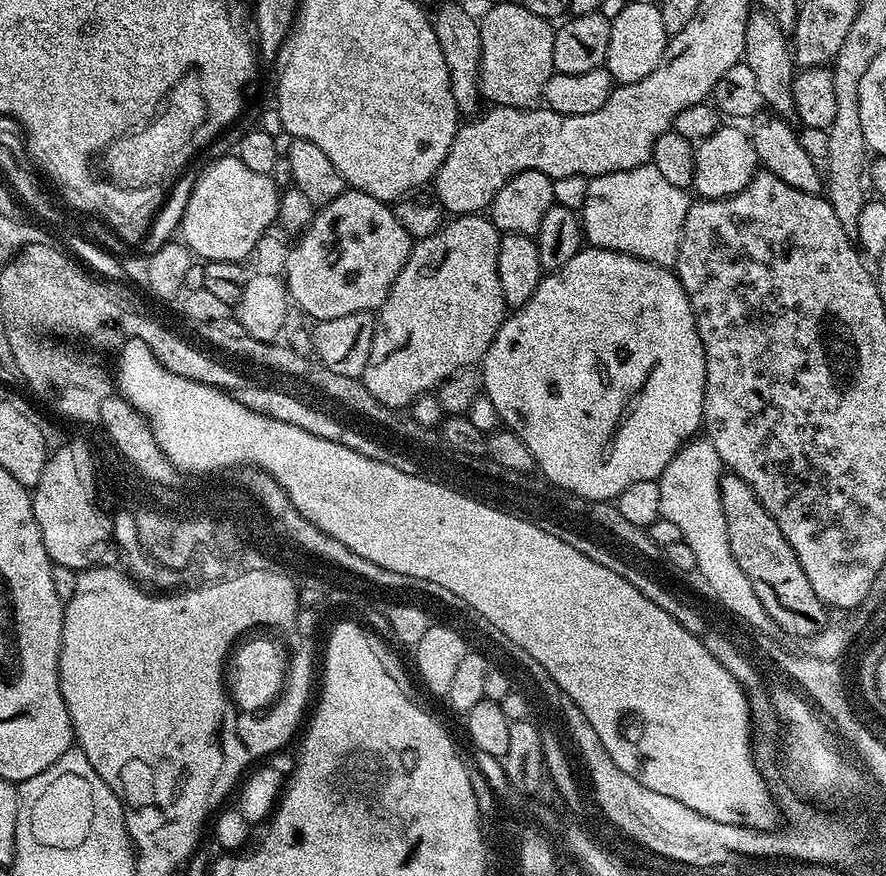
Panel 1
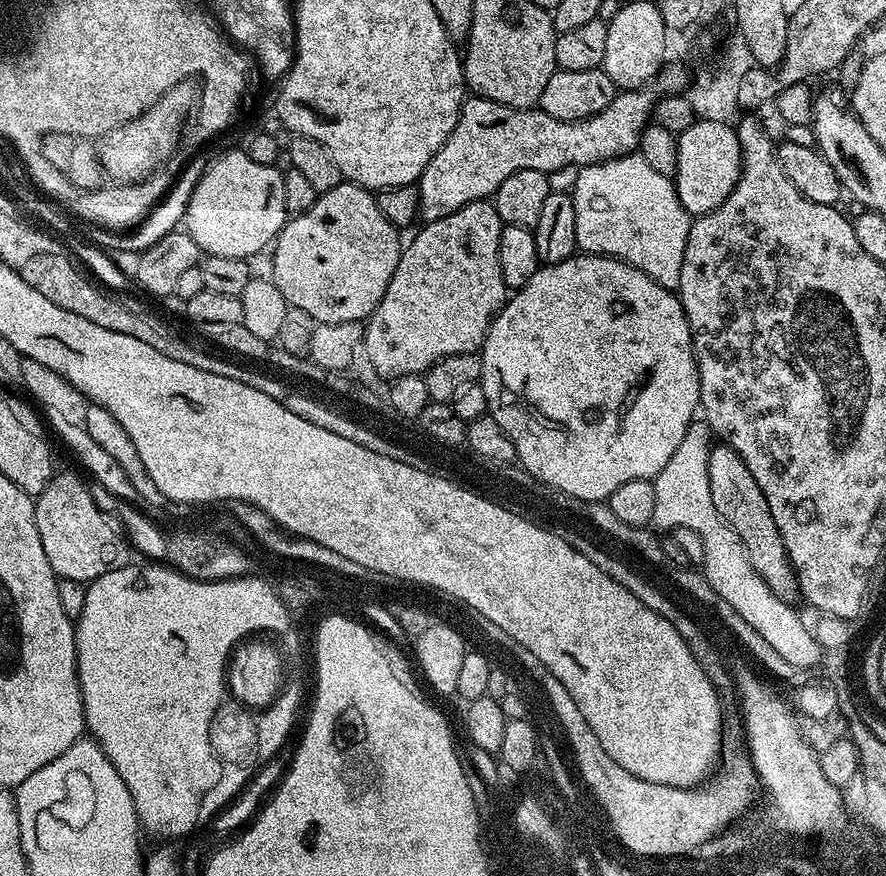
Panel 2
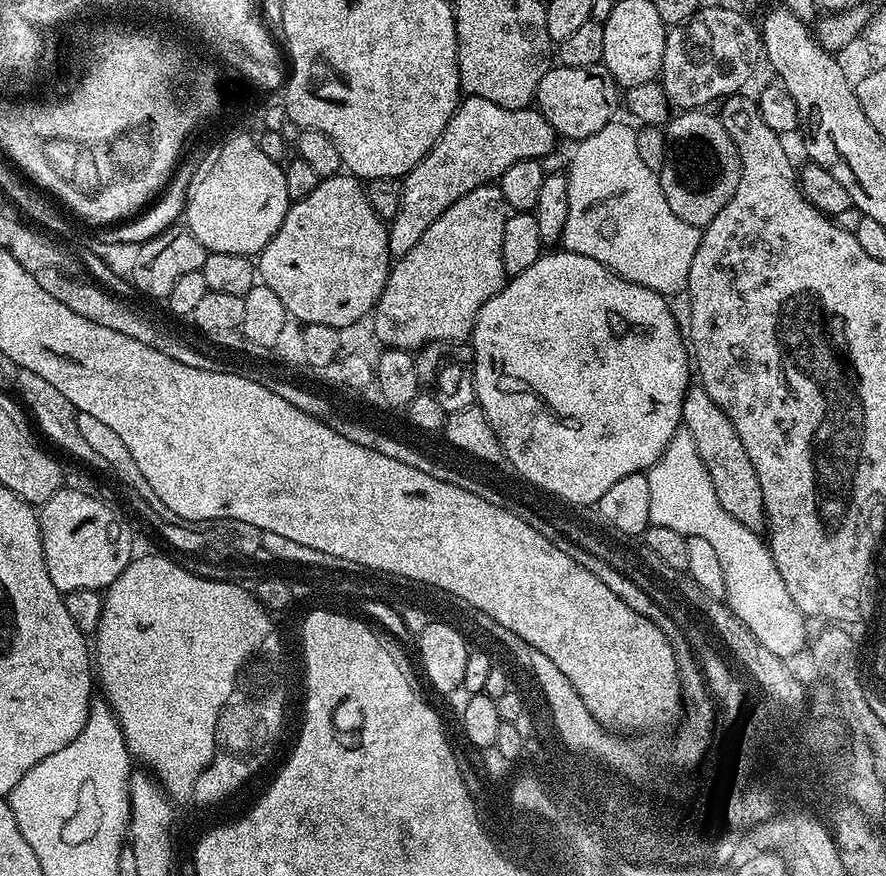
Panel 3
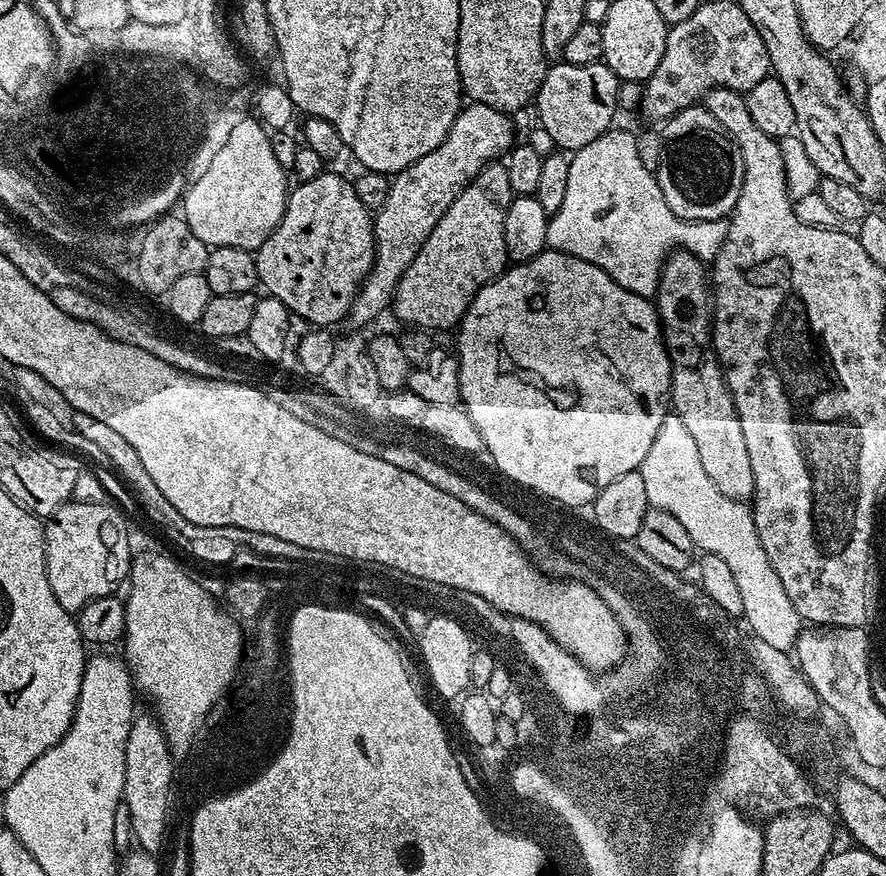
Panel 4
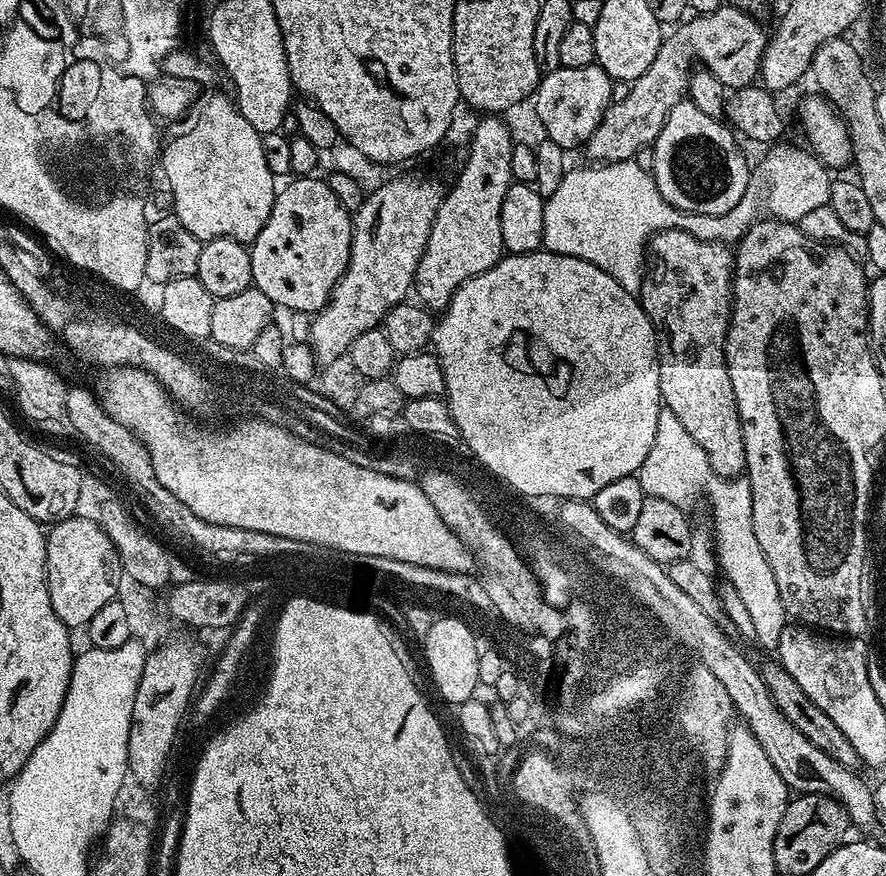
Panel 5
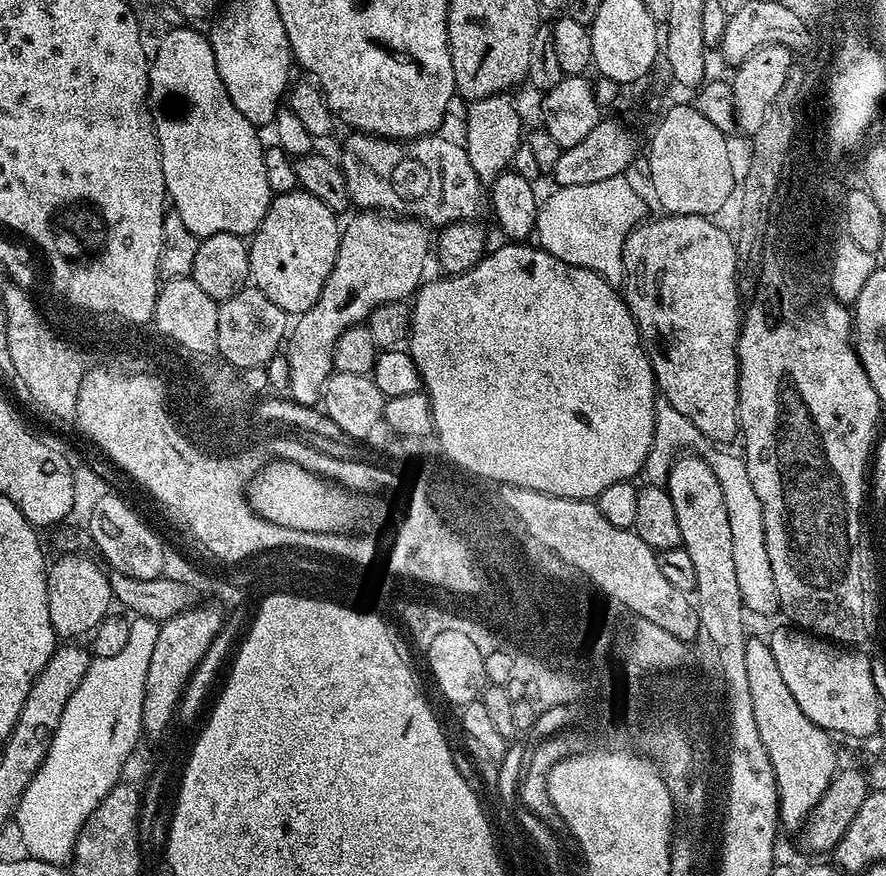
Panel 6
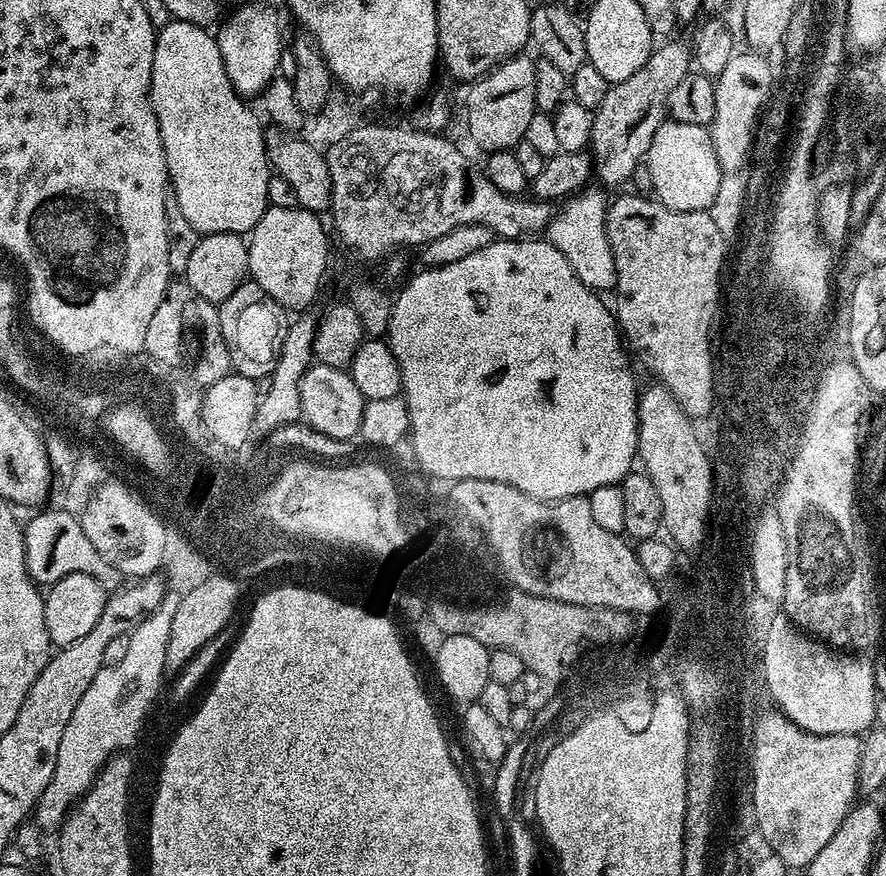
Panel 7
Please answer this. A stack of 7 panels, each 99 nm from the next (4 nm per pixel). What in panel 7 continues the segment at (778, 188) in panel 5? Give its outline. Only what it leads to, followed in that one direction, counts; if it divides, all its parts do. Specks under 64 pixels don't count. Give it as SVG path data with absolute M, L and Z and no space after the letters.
M584 190L573 195L563 205L565 208L561 207L557 211L552 221L548 223L546 239L557 248L562 258L566 258L566 262L570 262L574 274L578 274L580 281L588 288L597 294L611 293L616 287L616 267L604 225L608 217L609 201L604 200L600 192L588 191Z

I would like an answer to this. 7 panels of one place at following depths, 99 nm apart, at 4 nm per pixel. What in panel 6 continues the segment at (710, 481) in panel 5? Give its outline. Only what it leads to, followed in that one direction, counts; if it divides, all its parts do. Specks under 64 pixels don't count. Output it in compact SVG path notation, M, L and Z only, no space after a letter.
M660 398L656 402L654 414L654 438L652 448L642 469L647 483L660 486L668 479L668 472L678 450L691 450L700 456L714 470L714 478L718 478L718 485L725 496L726 510L729 514L730 531L734 546L734 565L737 571L738 588L741 591L741 602L749 613L757 612L758 615L771 617L780 612L780 599L778 586L774 586L774 570L770 570L770 554L766 554L766 534L762 522L762 502L758 502L758 494L754 494L754 486L750 486L750 474L743 455L732 452L723 452L723 447L717 446L707 436L685 418L678 414L670 402Z

